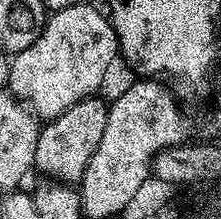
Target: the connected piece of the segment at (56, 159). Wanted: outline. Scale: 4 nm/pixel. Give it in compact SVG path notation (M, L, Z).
M91 95L85 100L75 102L75 106L71 106L67 110L63 110L63 114L59 114L54 120L48 121L42 127L39 134L39 142L35 142L35 162L34 169L39 173L46 172L48 179L53 182L72 185L74 182L80 181L83 170L87 170L87 162L91 162L91 154L95 154L96 148L99 146L100 140L103 139L103 130L107 126L107 114L109 109L106 101L97 100L96 95Z

